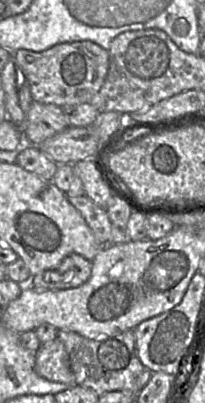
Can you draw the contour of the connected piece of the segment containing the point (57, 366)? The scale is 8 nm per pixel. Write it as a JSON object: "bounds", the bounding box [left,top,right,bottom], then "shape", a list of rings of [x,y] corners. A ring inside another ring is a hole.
{"bounds":[34,338,76,386],"shape":[[[58,338],[43,344],[36,352],[34,369],[39,376],[49,381],[76,386],[68,353],[63,342]]]}

